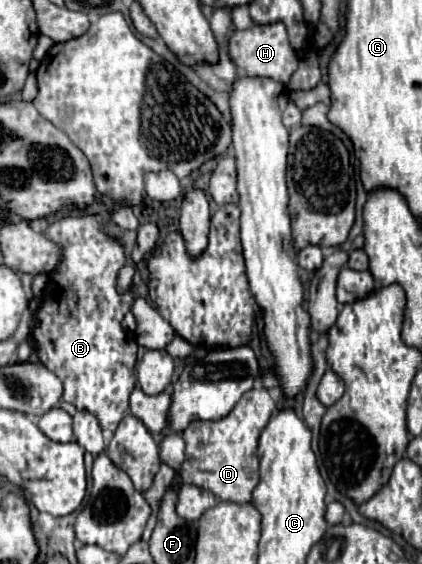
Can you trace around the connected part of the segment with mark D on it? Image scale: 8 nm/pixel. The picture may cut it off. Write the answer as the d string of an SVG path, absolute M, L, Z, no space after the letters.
M252 388L240 398L226 418L216 422L192 422L182 432L186 442L186 458L180 468L180 480L184 484L210 490L218 500L238 504L250 502L252 490L258 484L258 438L274 410L276 404L266 388Z

